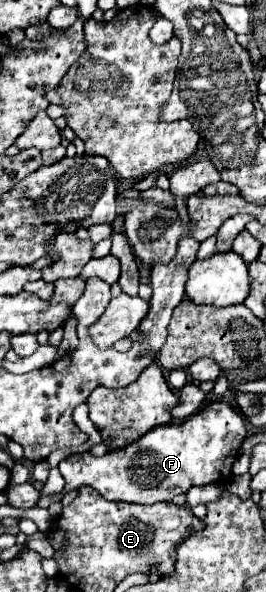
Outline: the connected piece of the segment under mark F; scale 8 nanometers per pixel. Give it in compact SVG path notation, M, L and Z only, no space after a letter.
M212 403L182 423L170 423L146 433L138 443L124 449L94 457L88 451L70 455L60 461L60 473L66 481L64 493L94 487L108 501L128 501L152 505L170 501L178 493L186 493L194 485L226 481L232 475L232 463L240 455L246 425L240 413L228 403Z

